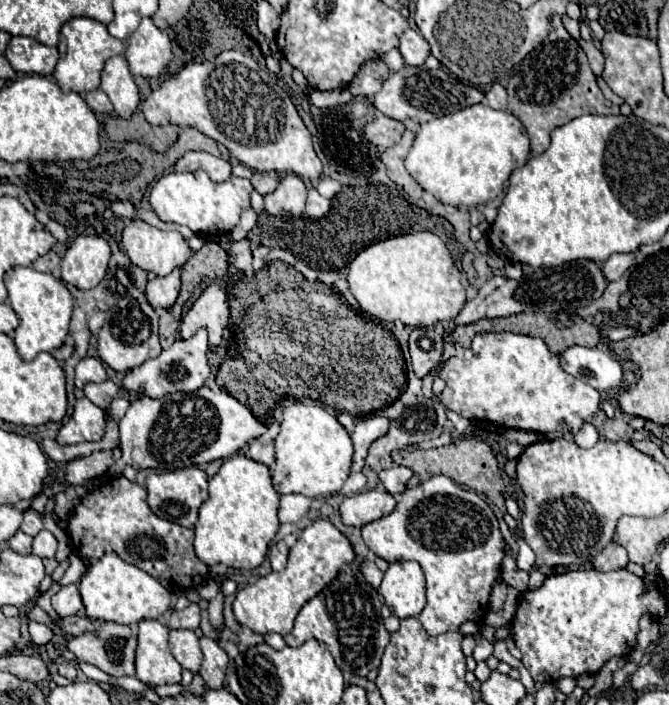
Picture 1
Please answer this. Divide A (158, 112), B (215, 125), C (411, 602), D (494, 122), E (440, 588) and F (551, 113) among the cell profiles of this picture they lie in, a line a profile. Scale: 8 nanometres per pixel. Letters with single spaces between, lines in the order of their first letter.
A B
C
D
E
F

